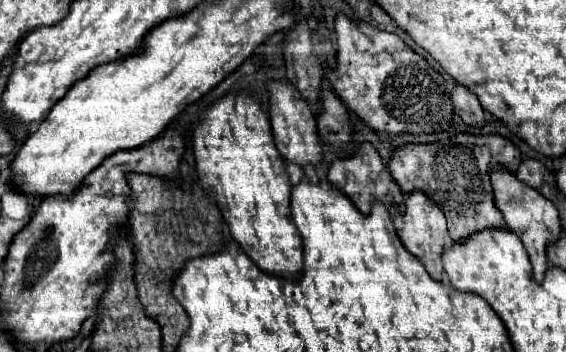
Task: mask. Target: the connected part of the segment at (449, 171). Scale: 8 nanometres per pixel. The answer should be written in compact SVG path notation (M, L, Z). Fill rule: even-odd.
M474 136L474 146L468 146L468 140L466 140L466 146L442 146L442 144L408 144L408 146L402 146L398 148L392 158L390 158L390 172L392 172L392 178L396 180L396 184L400 186L400 190L404 194L410 194L410 192L424 192L434 204L438 204L448 220L448 232L450 232L450 238L452 242L460 242L460 240L466 240L468 236L480 232L480 230L486 230L486 228L502 228L504 226L504 220L502 220L502 214L498 212L496 204L494 204L494 194L492 194L492 186L490 186L490 168L494 170L496 164L500 162L500 168L506 168L508 172L516 172L520 162L522 162L522 156L520 156L520 150L506 138L502 136ZM492 150L500 150L500 158L492 154Z

